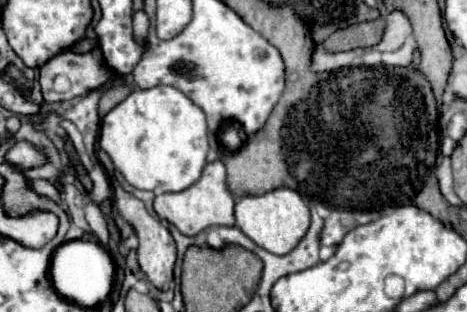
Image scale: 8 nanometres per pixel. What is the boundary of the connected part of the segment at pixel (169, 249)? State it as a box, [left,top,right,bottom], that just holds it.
[96,149,176,289]

